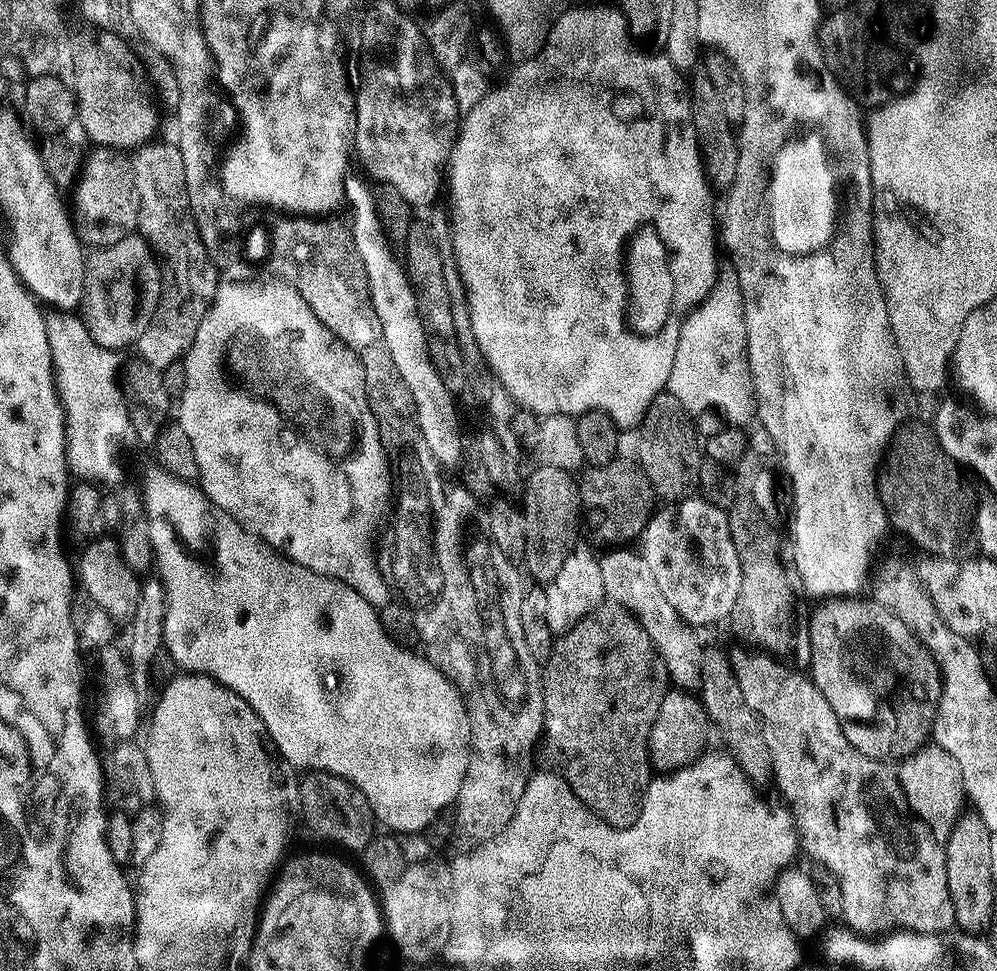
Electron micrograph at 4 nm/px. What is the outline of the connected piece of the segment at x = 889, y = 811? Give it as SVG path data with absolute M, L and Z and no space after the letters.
M744 646L736 647L740 648L727 653L728 661L732 664L734 674L738 678L738 686L742 686L742 698L746 698L746 706L750 706L750 710L754 710L760 723L762 738L766 742L768 753L772 759L772 776L774 781L776 780L777 786L780 787L781 794L784 795L785 801L783 800L783 803L792 813L792 822L796 826L799 847L803 851L805 848L809 858L817 860L836 879L836 884L840 887L840 912L844 915L843 923L852 931L861 934L880 934L885 930L895 928L911 929L911 931L923 934L947 933L951 929L948 927L953 927L956 924L956 915L946 882L946 842L950 838L950 830L956 824L956 819L966 808L964 779L962 778L962 770L958 770L958 762L954 762L954 758L950 758L950 754L946 754L946 750L942 750L940 745L935 742L921 748L913 756L904 757L903 760L871 760L858 754L858 750L854 750L854 746L850 746L846 734L842 734L840 719L834 714L830 702L826 702L826 698L822 698L820 691L816 689L815 684L805 673L803 676L800 672L791 672L793 669L789 665L780 663L776 657L769 656L766 652L749 650Z

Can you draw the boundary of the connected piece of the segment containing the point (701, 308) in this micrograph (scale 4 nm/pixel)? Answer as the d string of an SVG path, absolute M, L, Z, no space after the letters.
M731 266L721 267L715 286L683 317L678 334L678 350L674 354L674 366L670 366L670 378L666 389L678 398L680 405L689 414L711 413L718 410L729 425L748 426L756 416L756 395L752 389L752 375L748 369L748 347L746 346L746 322L744 321L744 299L738 286L738 274Z

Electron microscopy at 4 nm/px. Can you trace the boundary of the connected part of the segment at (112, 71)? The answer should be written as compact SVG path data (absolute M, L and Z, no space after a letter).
M100 32L93 40L78 45L71 53L70 83L76 97L79 126L83 135L93 140L93 145L113 150L140 150L151 141L148 139L155 134L160 116L156 113L157 101L149 85L140 84L132 52L124 44L127 43L113 32Z

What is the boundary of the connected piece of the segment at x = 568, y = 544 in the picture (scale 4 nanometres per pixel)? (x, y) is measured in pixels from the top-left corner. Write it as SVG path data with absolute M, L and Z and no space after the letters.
M548 466L545 469L545 472L529 474L528 481L524 484L524 508L522 507L522 515L527 525L522 564L528 567L529 574L536 582L552 580L554 574L562 570L562 562L566 562L568 553L577 543L576 527L579 529L582 524L577 477L561 468Z

